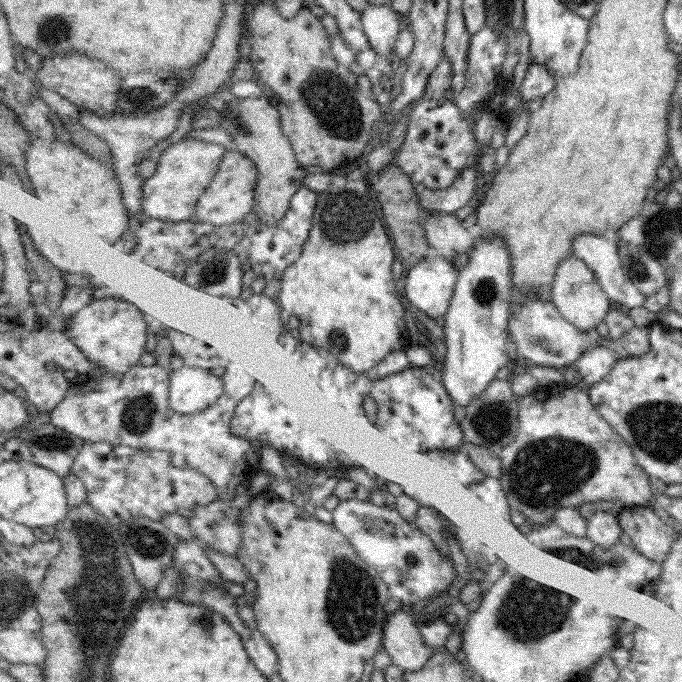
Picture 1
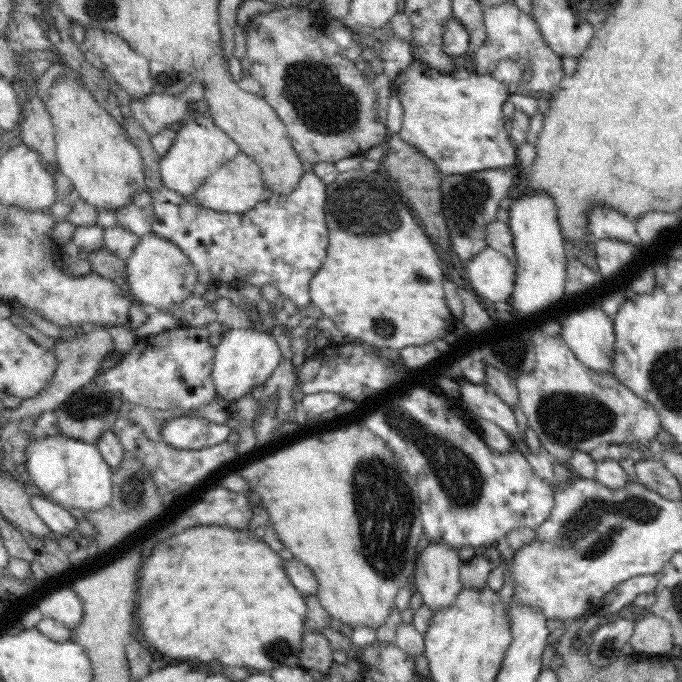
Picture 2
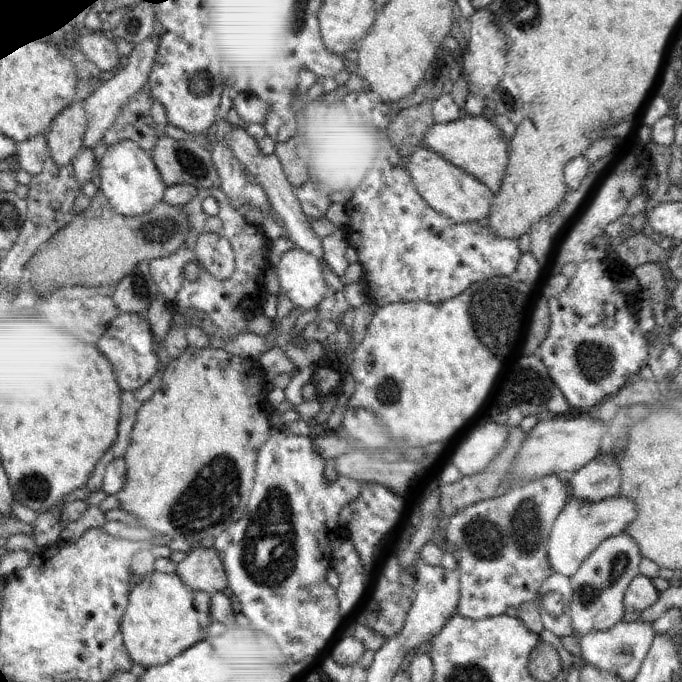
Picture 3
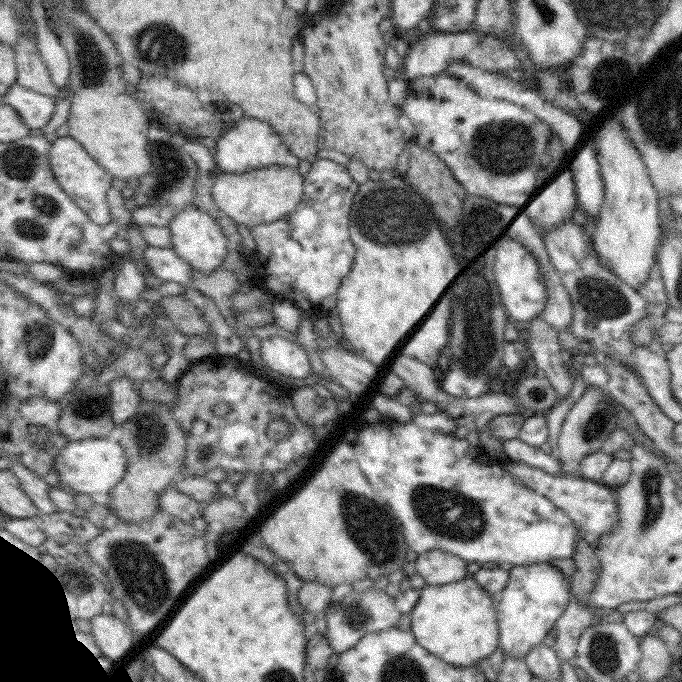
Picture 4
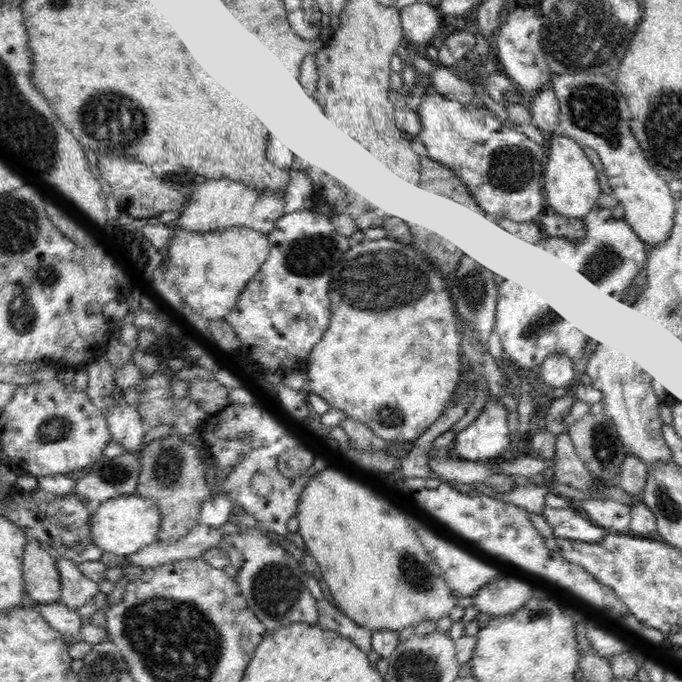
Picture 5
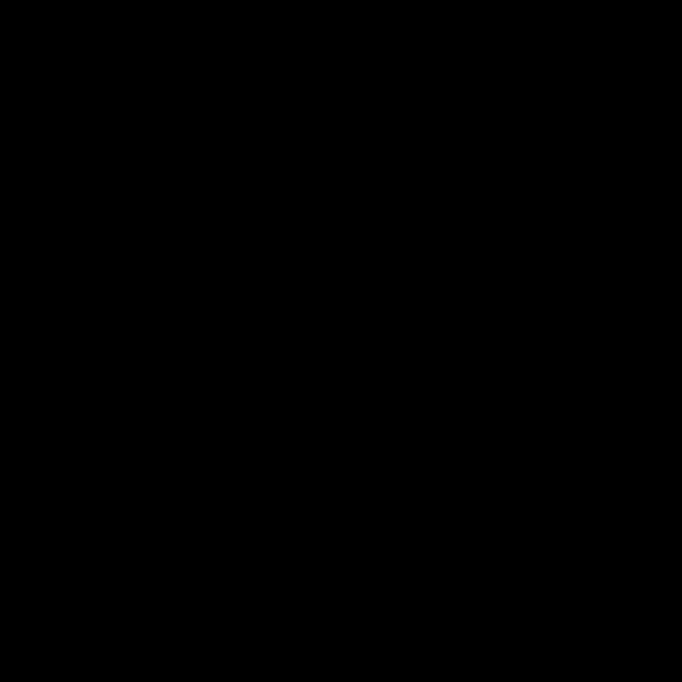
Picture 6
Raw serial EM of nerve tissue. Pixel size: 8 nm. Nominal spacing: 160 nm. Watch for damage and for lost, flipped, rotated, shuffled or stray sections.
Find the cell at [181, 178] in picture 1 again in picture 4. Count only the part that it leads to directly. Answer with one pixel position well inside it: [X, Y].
[254, 143]

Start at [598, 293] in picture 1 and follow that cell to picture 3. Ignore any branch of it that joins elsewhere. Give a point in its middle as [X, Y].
[580, 529]

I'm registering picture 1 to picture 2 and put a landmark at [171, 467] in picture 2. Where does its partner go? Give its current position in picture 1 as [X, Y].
[129, 494]

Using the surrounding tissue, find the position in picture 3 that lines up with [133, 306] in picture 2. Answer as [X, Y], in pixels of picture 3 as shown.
[288, 155]

